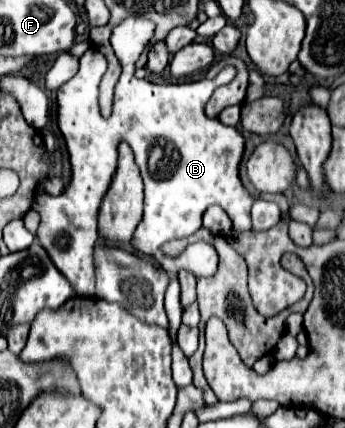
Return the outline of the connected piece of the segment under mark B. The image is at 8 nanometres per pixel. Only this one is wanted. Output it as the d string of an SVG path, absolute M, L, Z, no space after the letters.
M90 47L79 59L77 75L59 87L57 91L59 117L57 119L59 119L59 129L65 137L65 143L71 155L73 177L71 177L71 185L59 197L41 193L39 197L35 197L35 203L33 203L33 209L41 215L41 225L37 229L39 243L47 249L55 267L67 277L73 291L85 297L91 297L95 293L93 245L99 237L97 235L97 211L99 211L101 197L105 195L107 185L111 183L111 175L117 167L117 145L121 141L127 141L133 153L137 153L137 165L141 169L141 177L145 186L143 216L131 240L132 246L145 255L153 255L167 273L173 273L173 259L161 251L161 245L195 233L209 205L217 203L227 211L227 215L233 221L233 231L251 229L249 211L253 205L253 197L243 189L239 181L239 161L243 155L245 139L241 131L237 131L235 127L223 125L219 119L209 119L203 111L215 87L225 85L235 77L235 67L227 65L223 71L219 71L217 79L201 79L201 81L181 83L181 85L173 85L173 83L157 85L145 79L137 79L133 71L133 63L125 63L121 66L123 73L115 85L115 97L113 97L113 107L111 107L109 117L103 117L101 107L99 107L99 83L107 69L107 60L99 50Z

